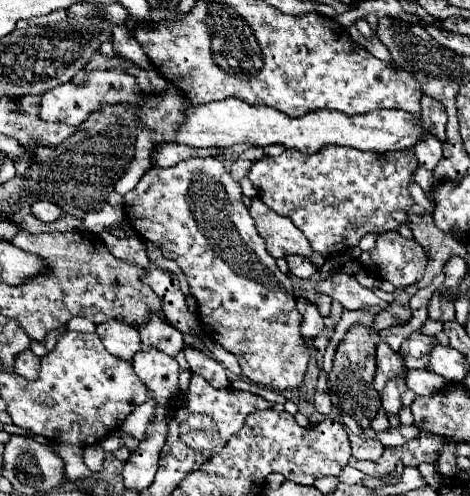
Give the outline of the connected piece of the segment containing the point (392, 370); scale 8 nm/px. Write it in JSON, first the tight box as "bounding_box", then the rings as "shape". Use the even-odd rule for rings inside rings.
{"bounding_box":[373,341,409,391],"shape":[[[379,341],[377,345],[377,373],[375,373],[375,379],[373,379],[373,385],[377,391],[383,391],[385,383],[391,379],[391,377],[407,377],[409,369],[405,367],[405,359],[393,351],[387,343]]]}

